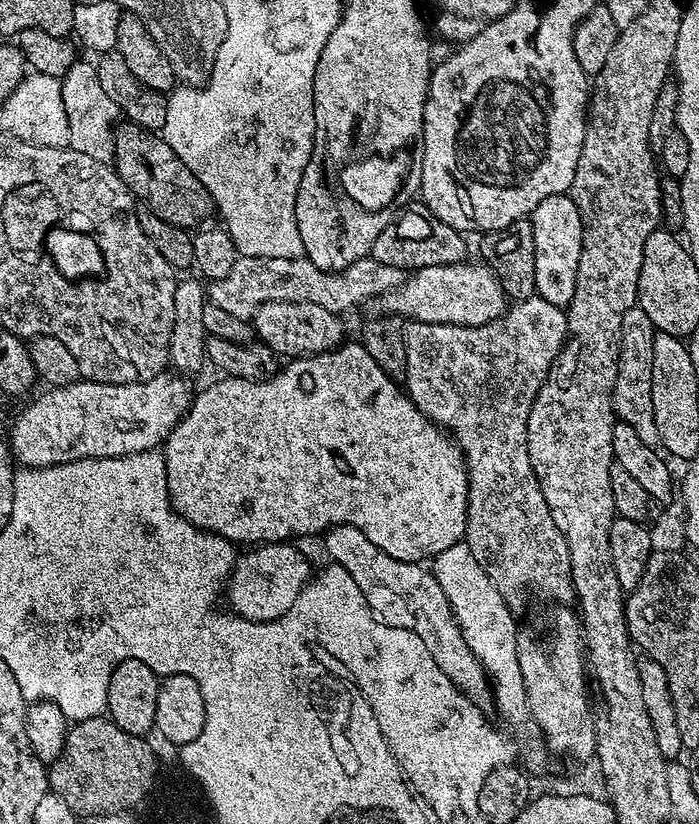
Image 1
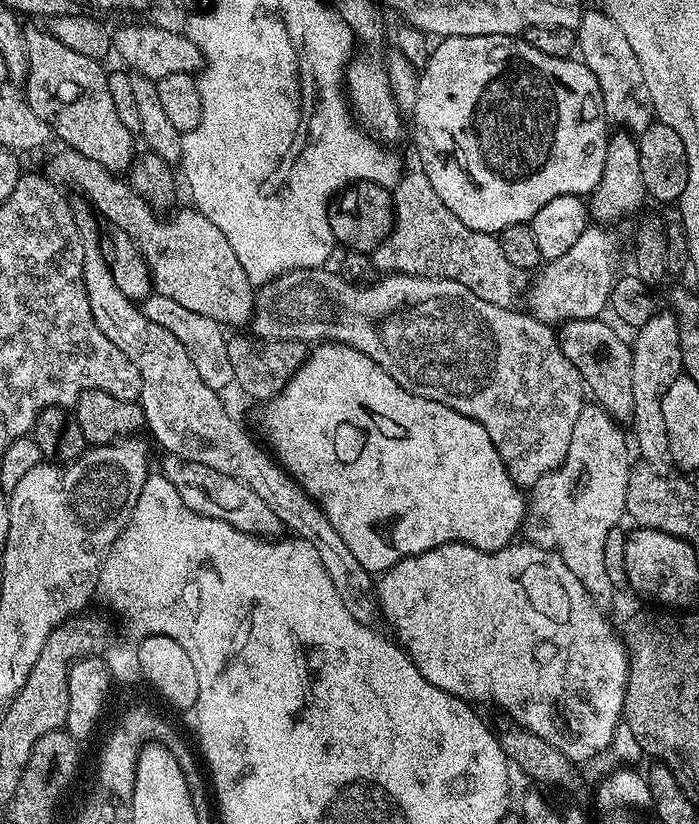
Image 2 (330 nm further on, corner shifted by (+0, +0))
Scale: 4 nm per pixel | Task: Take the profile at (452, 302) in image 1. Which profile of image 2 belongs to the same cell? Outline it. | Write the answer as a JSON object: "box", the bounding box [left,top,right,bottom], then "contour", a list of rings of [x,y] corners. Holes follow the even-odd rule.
{"box":[526,226,616,326],"contour":[[[589,226],[582,230],[578,242],[562,254],[562,258],[547,261],[535,273],[536,281],[531,281],[526,292],[527,307],[531,315],[543,324],[559,326],[565,320],[594,320],[600,312],[609,307],[612,287],[616,285],[616,240],[604,226]]]}

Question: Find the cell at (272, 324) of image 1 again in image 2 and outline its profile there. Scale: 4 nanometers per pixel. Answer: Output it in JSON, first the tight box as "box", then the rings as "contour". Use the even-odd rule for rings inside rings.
{"box":[46,150,254,326],"contour":[[[60,150],[48,164],[46,175],[53,184],[77,184],[84,191],[85,201],[94,205],[95,211],[133,239],[147,279],[154,286],[155,295],[174,298],[178,306],[194,310],[194,314],[206,314],[222,326],[244,325],[252,317],[254,307],[254,285],[252,279],[242,270],[242,262],[234,258],[226,234],[210,222],[202,213],[189,210],[172,216],[169,220],[159,220],[157,213],[142,199],[128,183],[115,172],[107,172],[98,162],[90,162],[82,154],[71,150]]]}

